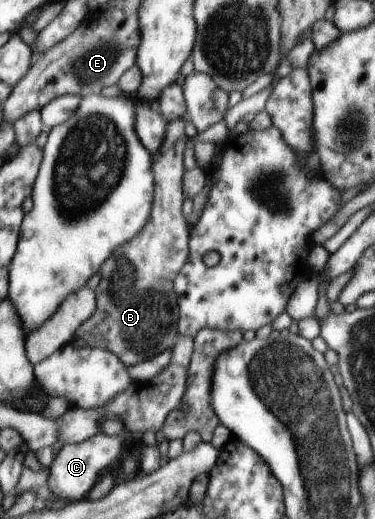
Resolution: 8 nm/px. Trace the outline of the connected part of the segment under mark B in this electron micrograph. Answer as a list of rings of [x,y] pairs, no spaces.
[[[174,119],[166,123],[162,145],[156,153],[149,153],[150,161],[154,157],[153,177],[153,203],[150,209],[149,219],[145,227],[136,233],[130,241],[118,245],[117,249],[108,259],[98,267],[98,274],[101,278],[94,288],[96,297],[95,310],[86,321],[83,321],[73,333],[72,340],[65,345],[74,345],[76,348],[91,347],[106,349],[116,355],[122,365],[134,365],[140,361],[146,361],[151,357],[165,352],[173,347],[177,335],[176,309],[177,297],[172,291],[172,282],[181,271],[188,256],[188,223],[182,217],[182,151],[184,151],[184,119]]]

